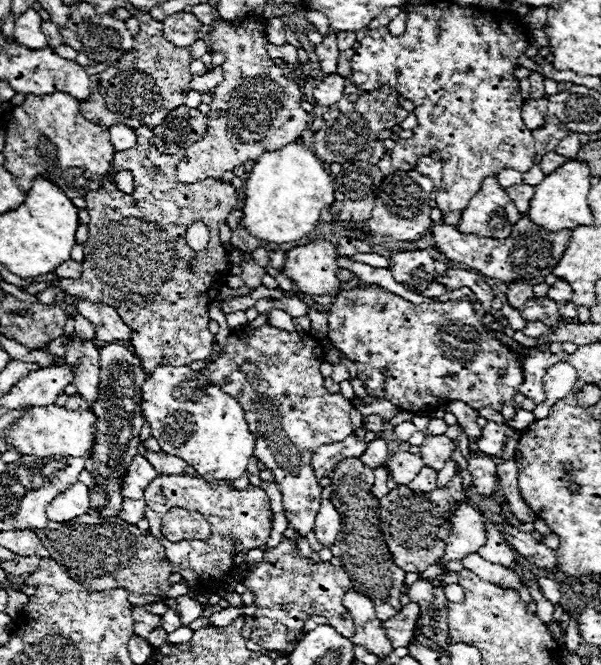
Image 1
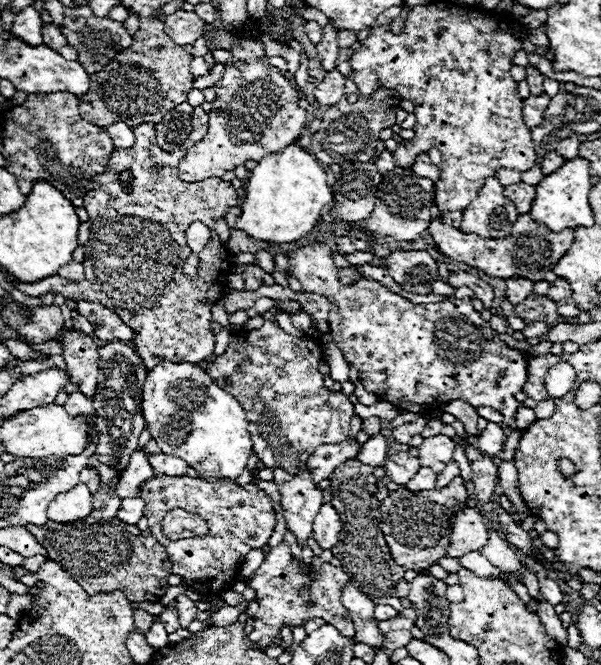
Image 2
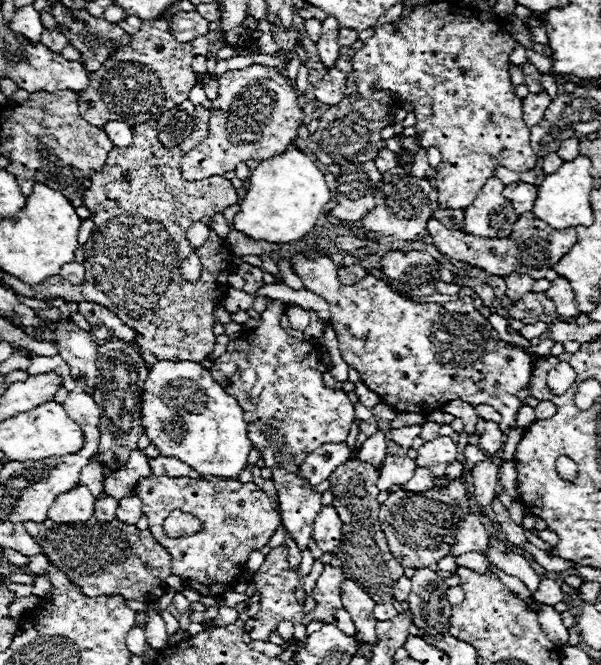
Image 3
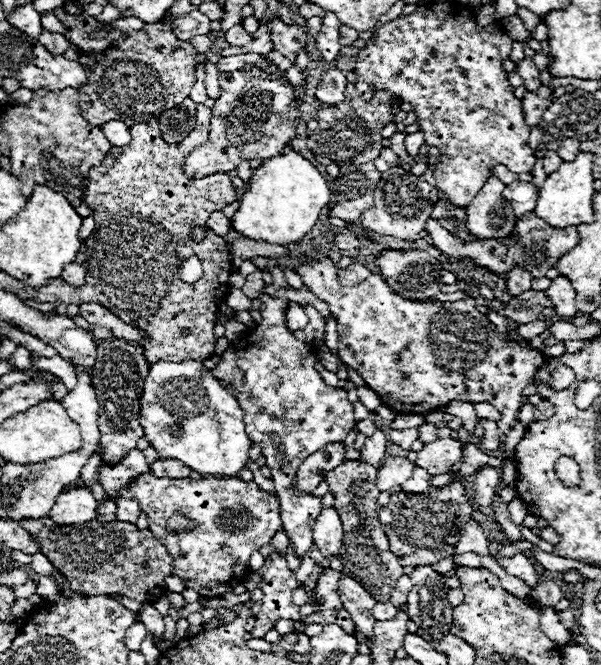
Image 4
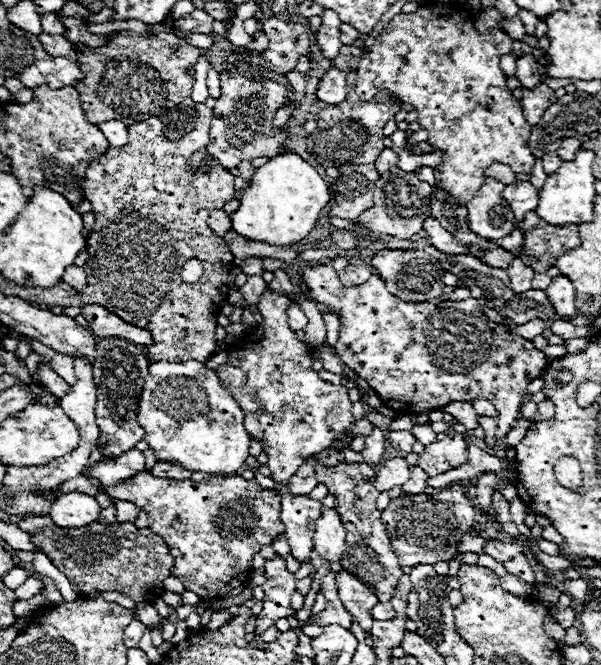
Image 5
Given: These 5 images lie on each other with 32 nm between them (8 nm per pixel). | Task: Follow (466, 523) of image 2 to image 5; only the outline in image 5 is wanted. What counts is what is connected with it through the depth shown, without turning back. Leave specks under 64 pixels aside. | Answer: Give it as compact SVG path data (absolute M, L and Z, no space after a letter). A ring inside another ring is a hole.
M472 528L472 532L464 534L460 544L458 544L458 552L476 552L476 554L484 554L484 546L486 546L486 538L476 530Z

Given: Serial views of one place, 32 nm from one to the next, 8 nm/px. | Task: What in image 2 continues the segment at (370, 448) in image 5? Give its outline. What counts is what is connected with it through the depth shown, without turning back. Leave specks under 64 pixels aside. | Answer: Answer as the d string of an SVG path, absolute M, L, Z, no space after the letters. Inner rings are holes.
M376 434L368 442L364 442L364 448L362 448L358 460L372 466L372 468L378 468L378 466L384 466L386 456L388 456L386 438L382 434Z

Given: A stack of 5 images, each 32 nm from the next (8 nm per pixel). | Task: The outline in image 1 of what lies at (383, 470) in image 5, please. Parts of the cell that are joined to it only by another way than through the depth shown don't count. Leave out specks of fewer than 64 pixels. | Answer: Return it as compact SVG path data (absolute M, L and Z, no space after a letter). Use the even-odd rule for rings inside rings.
M404 450L390 456L388 464L390 464L392 472L394 472L394 482L396 484L408 484L410 480L416 478L420 468L424 466L420 454L410 454L410 452L404 452Z

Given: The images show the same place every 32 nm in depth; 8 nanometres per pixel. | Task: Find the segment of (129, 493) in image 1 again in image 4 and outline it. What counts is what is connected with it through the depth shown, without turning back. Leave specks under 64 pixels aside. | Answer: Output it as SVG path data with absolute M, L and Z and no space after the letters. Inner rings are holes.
M132 450L118 466L104 464L100 468L100 484L104 486L108 496L118 498L120 490L132 484L142 474L150 474L150 466L140 450Z

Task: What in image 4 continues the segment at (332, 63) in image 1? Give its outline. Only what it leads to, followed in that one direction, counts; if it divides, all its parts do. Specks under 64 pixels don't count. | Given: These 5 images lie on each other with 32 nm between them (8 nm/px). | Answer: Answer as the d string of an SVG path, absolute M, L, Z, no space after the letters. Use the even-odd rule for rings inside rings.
M326 12L326 16L322 18L322 28L320 28L316 46L322 54L322 60L328 62L330 66L332 66L332 62L336 60L336 56L340 52L340 42L338 42L340 32L338 32L338 28L340 28L340 20L336 18L336 14Z

